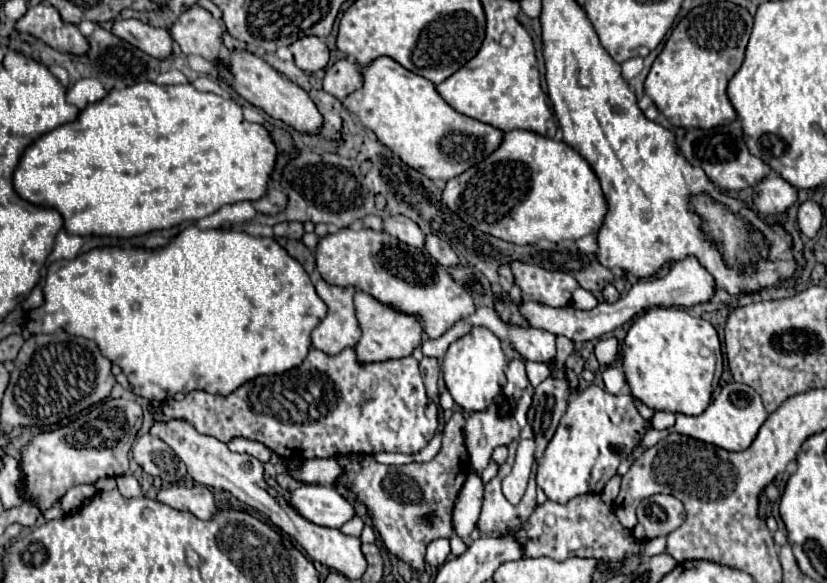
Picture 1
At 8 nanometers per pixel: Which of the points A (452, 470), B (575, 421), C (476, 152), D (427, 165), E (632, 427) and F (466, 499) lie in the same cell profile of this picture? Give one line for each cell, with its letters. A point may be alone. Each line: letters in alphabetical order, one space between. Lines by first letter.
A
B E
C D
F

